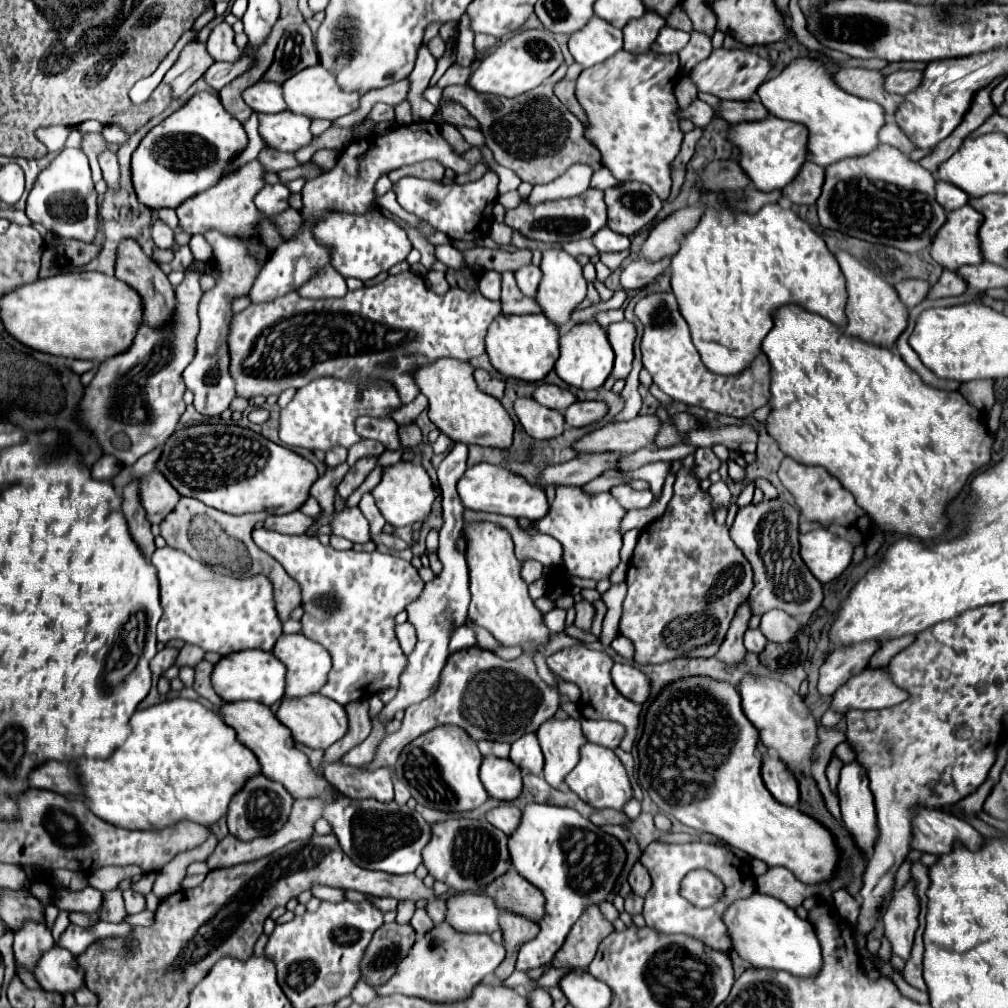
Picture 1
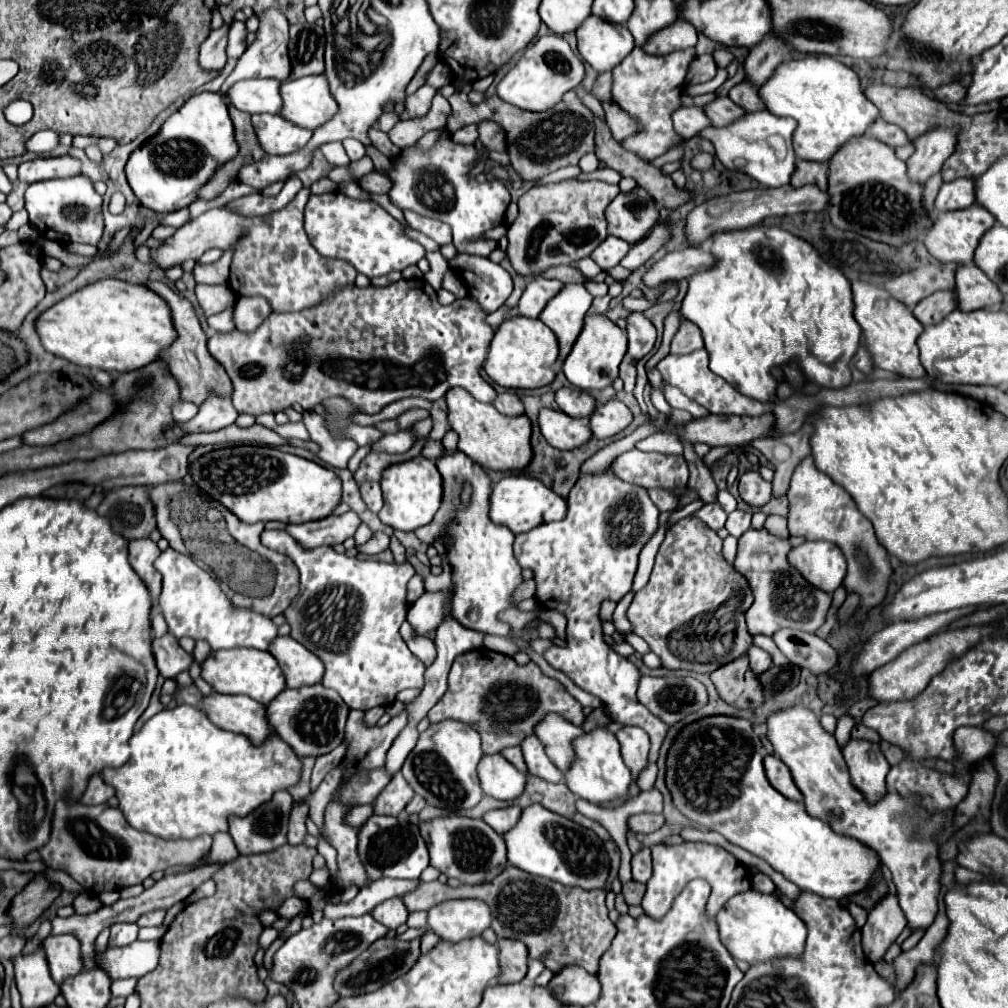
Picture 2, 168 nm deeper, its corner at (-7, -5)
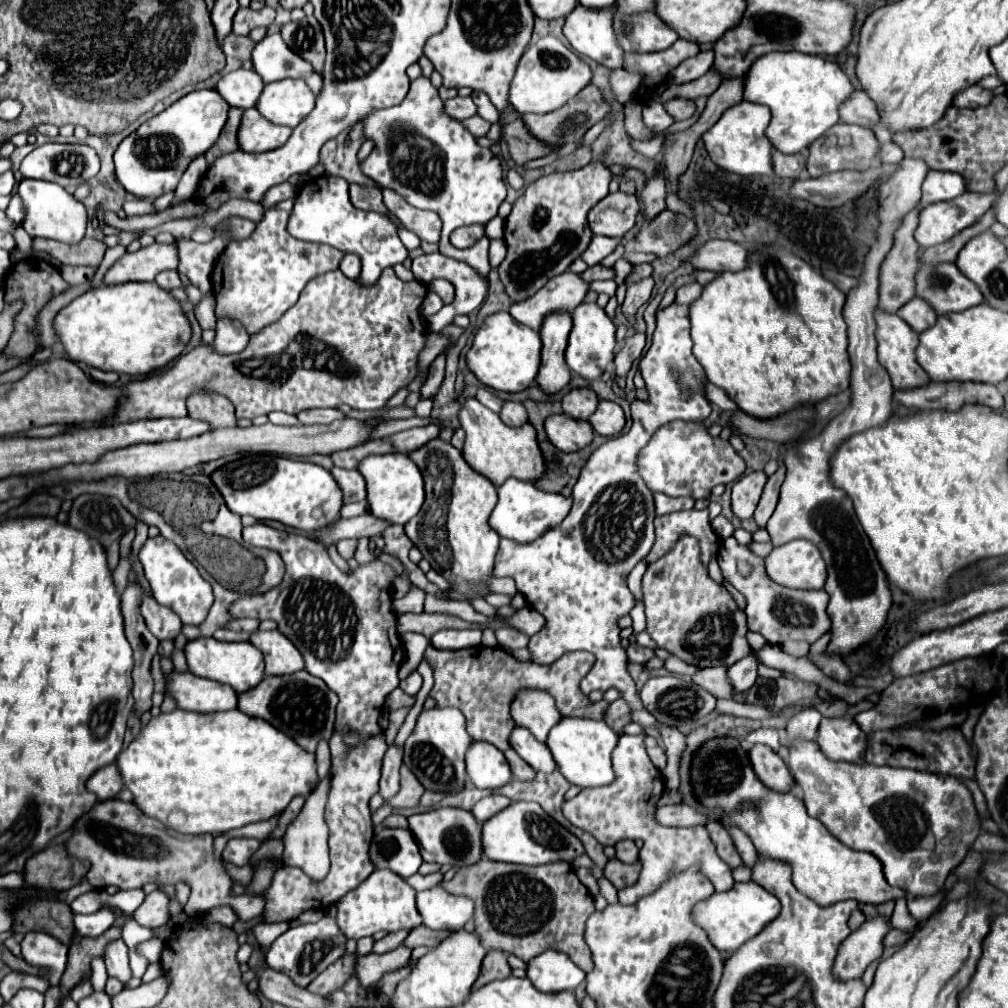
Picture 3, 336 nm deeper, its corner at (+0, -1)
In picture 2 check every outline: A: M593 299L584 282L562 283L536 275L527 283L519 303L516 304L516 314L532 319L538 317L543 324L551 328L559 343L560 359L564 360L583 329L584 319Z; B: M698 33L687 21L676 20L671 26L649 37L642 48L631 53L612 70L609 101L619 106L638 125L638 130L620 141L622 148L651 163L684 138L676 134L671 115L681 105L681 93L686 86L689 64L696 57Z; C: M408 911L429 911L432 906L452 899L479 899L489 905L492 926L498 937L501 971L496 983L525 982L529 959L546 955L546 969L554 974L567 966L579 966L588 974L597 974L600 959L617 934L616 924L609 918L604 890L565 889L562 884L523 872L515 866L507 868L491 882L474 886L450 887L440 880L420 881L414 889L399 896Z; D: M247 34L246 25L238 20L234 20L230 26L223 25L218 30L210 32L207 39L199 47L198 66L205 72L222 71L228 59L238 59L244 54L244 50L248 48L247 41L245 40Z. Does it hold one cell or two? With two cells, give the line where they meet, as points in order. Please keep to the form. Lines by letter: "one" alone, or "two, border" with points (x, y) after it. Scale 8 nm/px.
A: two, border (564, 283), (546, 302), (538, 317)
B: two, border (693, 47), (676, 49), (662, 55), (655, 55), (641, 49)
C: two, border (498, 939), (503, 937), (519, 939), (526, 946), (530, 958)
D: two, border (229, 26), (227, 28), (225, 47), (225, 55), (228, 58)

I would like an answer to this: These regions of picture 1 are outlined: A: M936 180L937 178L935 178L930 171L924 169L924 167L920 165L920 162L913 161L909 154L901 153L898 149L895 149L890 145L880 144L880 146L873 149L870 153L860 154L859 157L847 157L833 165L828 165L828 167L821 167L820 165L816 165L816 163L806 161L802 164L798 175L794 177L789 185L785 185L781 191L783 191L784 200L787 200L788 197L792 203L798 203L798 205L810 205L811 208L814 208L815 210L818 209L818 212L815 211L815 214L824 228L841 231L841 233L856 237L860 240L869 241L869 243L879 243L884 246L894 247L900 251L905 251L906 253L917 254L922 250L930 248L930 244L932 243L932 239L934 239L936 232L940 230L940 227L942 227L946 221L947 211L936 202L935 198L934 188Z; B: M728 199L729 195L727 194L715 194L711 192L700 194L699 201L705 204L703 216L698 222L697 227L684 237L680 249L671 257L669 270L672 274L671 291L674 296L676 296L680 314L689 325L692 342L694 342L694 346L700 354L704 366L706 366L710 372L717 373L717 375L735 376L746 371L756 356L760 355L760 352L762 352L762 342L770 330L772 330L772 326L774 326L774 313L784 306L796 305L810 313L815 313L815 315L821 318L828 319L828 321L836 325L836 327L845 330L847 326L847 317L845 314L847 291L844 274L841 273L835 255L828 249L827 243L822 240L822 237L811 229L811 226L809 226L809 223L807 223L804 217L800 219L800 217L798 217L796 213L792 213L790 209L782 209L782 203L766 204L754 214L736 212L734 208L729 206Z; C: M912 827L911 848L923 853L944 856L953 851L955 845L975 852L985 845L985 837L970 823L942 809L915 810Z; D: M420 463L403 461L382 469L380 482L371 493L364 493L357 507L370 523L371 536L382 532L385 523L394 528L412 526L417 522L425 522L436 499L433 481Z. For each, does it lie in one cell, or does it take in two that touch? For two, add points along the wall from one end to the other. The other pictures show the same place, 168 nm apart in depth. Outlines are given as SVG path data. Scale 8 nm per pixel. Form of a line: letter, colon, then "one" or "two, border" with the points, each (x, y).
A: two, border (825, 167), (820, 194), (815, 200), (814, 207)
B: one
C: one
D: two, border (371, 493), (375, 506), (386, 522)

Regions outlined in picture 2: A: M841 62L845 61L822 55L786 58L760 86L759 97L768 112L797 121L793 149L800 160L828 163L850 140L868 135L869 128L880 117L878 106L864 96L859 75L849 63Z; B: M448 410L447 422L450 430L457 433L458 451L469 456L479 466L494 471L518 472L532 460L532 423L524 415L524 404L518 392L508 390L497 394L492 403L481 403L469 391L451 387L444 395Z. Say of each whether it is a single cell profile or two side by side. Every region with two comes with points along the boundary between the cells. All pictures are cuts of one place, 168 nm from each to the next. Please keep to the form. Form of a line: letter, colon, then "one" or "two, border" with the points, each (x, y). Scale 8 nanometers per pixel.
A: one
B: two, border (492, 403), (500, 413), (523, 415)

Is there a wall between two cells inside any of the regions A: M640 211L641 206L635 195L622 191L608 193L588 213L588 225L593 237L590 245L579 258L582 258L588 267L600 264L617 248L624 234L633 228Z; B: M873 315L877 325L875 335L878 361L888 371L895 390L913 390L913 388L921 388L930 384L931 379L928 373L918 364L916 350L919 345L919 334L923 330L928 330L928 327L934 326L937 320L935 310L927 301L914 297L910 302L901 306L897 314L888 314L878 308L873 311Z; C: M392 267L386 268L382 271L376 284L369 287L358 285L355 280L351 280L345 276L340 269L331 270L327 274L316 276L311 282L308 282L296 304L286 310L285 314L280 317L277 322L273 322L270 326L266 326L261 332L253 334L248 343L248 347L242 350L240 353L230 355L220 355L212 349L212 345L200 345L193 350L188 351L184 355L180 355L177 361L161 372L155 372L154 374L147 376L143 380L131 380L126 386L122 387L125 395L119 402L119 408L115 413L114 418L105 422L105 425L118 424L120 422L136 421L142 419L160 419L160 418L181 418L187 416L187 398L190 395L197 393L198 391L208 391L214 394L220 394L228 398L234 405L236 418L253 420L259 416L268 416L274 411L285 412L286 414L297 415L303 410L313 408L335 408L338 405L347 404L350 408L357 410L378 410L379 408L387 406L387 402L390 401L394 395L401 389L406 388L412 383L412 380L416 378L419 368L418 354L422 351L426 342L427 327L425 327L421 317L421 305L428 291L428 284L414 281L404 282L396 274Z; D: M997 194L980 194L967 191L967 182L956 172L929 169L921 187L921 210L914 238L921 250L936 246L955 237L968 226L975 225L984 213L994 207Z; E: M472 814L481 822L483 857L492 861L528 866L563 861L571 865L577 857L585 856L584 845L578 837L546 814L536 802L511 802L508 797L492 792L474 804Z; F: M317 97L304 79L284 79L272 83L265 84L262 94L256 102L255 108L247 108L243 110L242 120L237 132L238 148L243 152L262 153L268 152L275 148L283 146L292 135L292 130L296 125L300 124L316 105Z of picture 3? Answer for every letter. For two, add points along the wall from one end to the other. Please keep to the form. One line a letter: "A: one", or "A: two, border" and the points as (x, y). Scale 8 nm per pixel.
A: two, border (593, 235), (608, 235), (619, 240)
B: two, border (897, 314), (907, 323), (918, 334)
C: one
D: two, border (967, 191), (951, 199), (934, 201), (921, 206)
E: two, border (511, 802), (496, 813), (481, 823)
F: two, border (255, 106), (255, 109), (268, 121), (278, 125), (286, 125), (292, 129)

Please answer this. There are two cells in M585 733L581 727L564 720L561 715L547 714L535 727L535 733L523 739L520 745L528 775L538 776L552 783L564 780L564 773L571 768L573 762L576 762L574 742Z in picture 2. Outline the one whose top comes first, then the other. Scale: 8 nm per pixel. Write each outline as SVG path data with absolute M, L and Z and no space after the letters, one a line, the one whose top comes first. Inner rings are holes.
M553 713L547 714L535 727L535 735L545 747L547 756L562 773L567 772L576 762L574 742L585 733L581 727Z
M535 733L523 739L520 748L522 748L528 775L538 776L552 783L564 780L564 773L558 770L557 766L551 762L545 752L545 747Z

